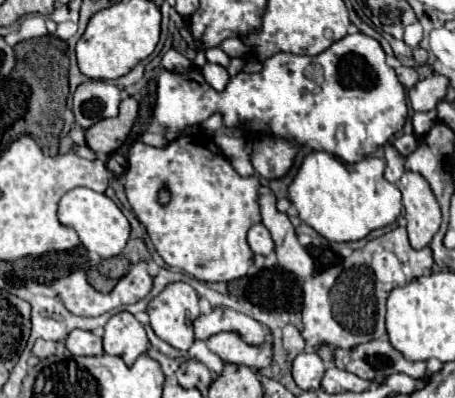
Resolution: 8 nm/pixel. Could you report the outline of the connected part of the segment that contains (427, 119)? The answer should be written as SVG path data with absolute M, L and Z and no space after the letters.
M428 111L428 113L414 113L411 120L415 134L423 136L434 125L434 121L436 121L436 111Z

